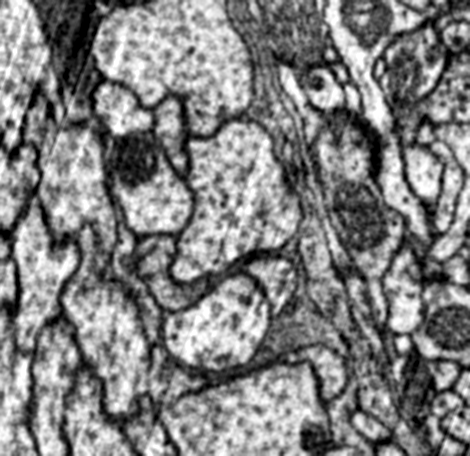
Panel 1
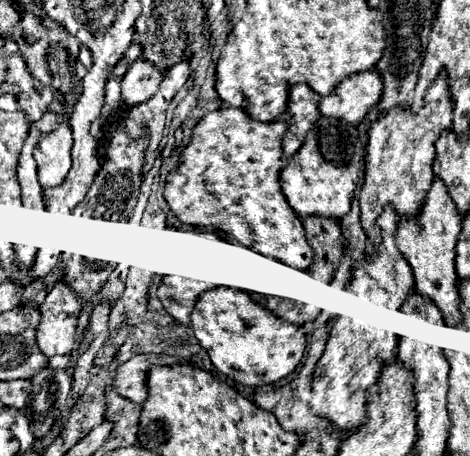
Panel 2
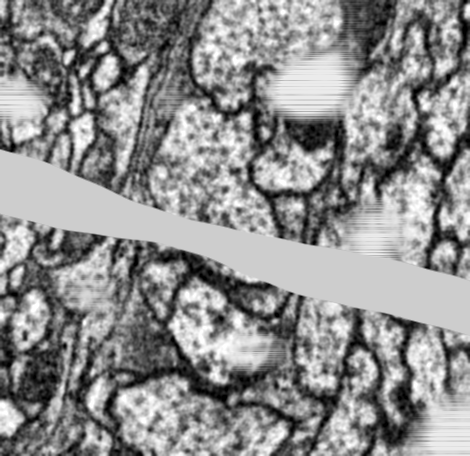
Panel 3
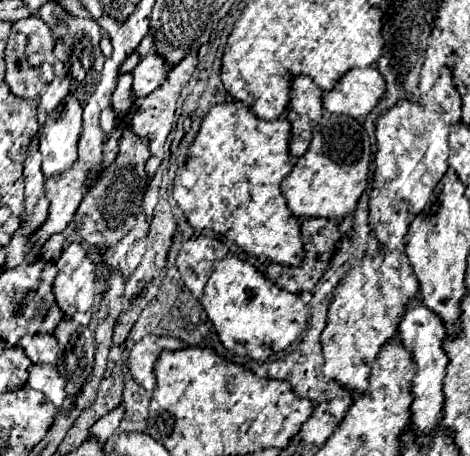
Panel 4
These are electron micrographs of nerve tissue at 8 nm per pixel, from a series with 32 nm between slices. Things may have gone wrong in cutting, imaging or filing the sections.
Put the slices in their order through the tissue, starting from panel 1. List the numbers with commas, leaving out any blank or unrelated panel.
1, 2, 4, 3

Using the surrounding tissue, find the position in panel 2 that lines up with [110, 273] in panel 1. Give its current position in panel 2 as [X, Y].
[368, 257]

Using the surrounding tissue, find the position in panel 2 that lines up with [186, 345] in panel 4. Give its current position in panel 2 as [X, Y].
[175, 361]

